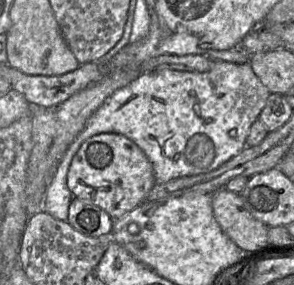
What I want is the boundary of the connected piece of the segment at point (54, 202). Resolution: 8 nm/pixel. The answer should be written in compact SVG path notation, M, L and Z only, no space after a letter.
M69 150L63 158L60 174L54 176L44 197L43 211L61 221L68 221L69 206L73 195L67 185L67 174L71 165L72 157Z

